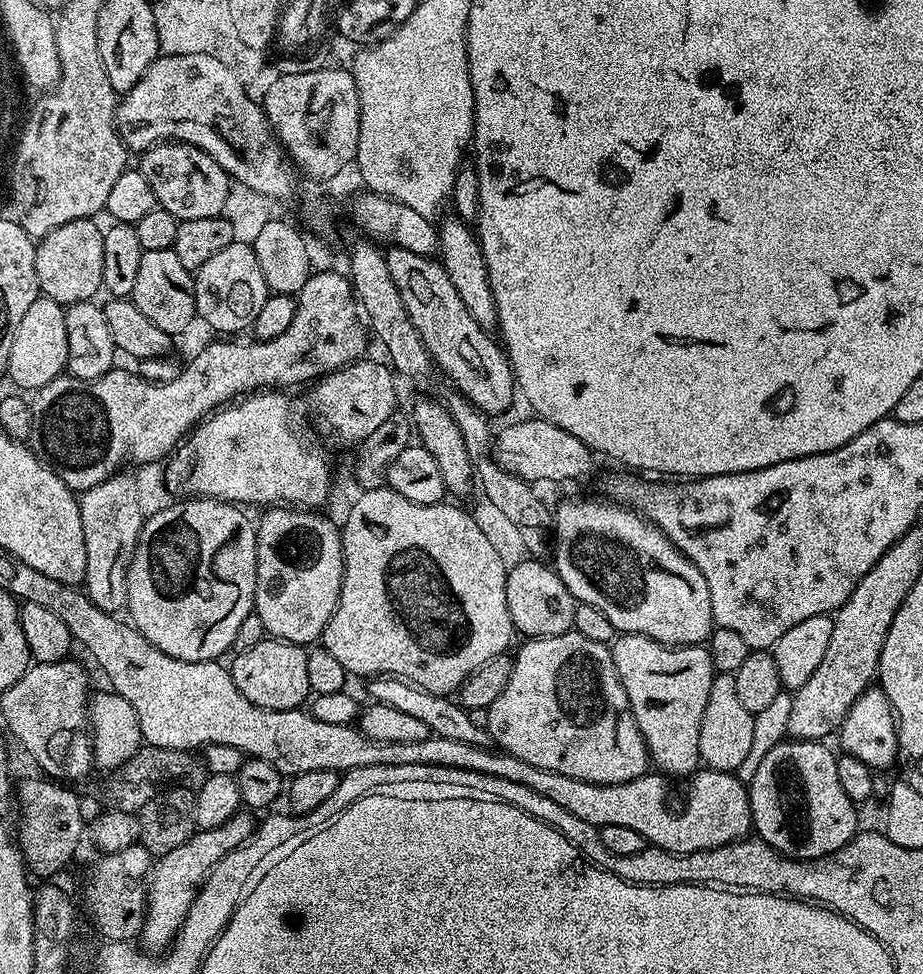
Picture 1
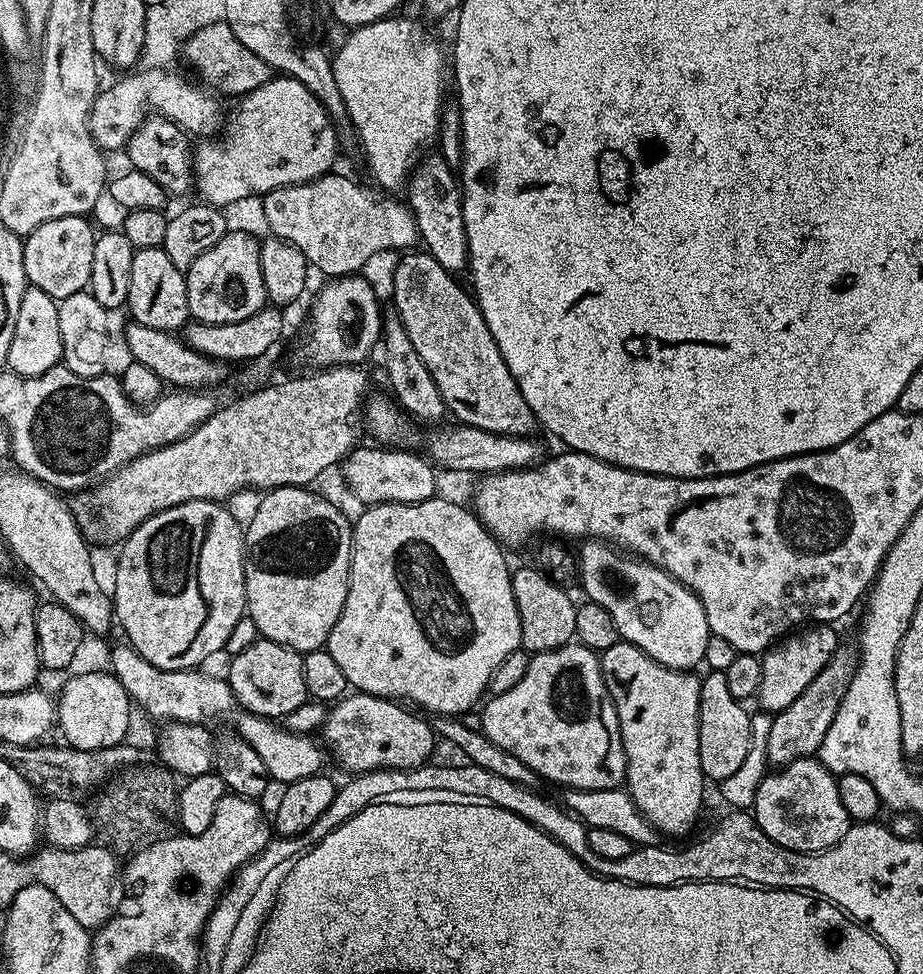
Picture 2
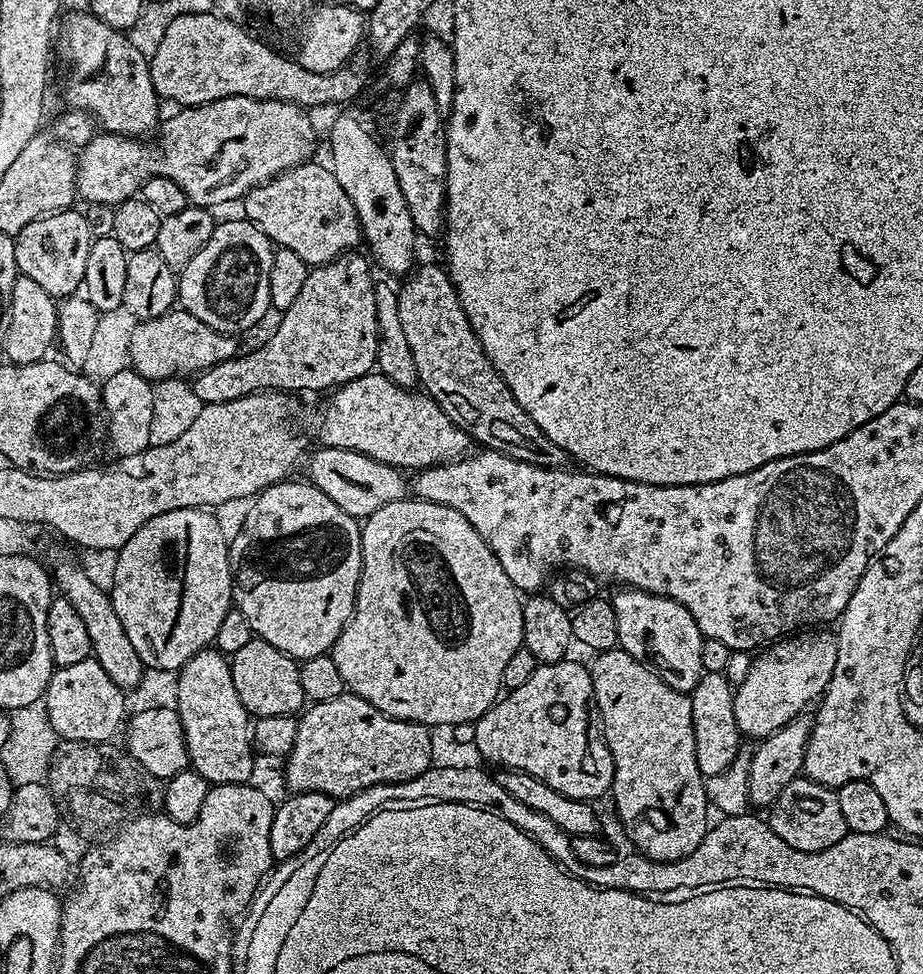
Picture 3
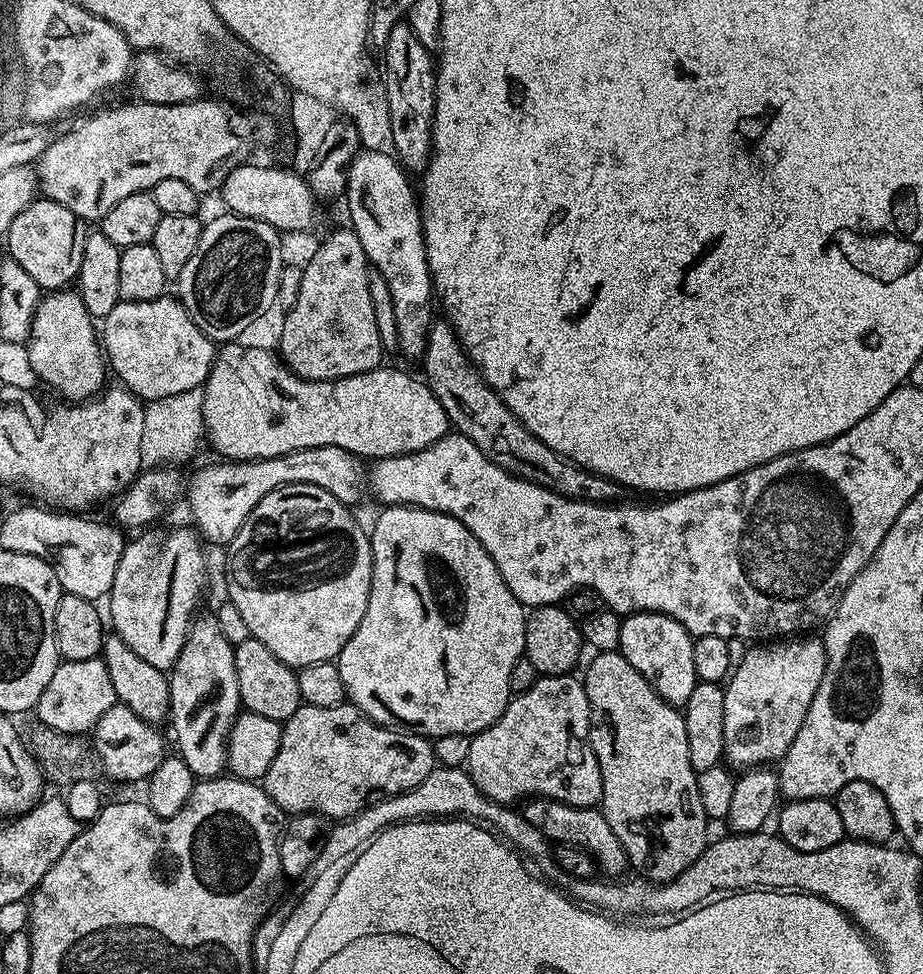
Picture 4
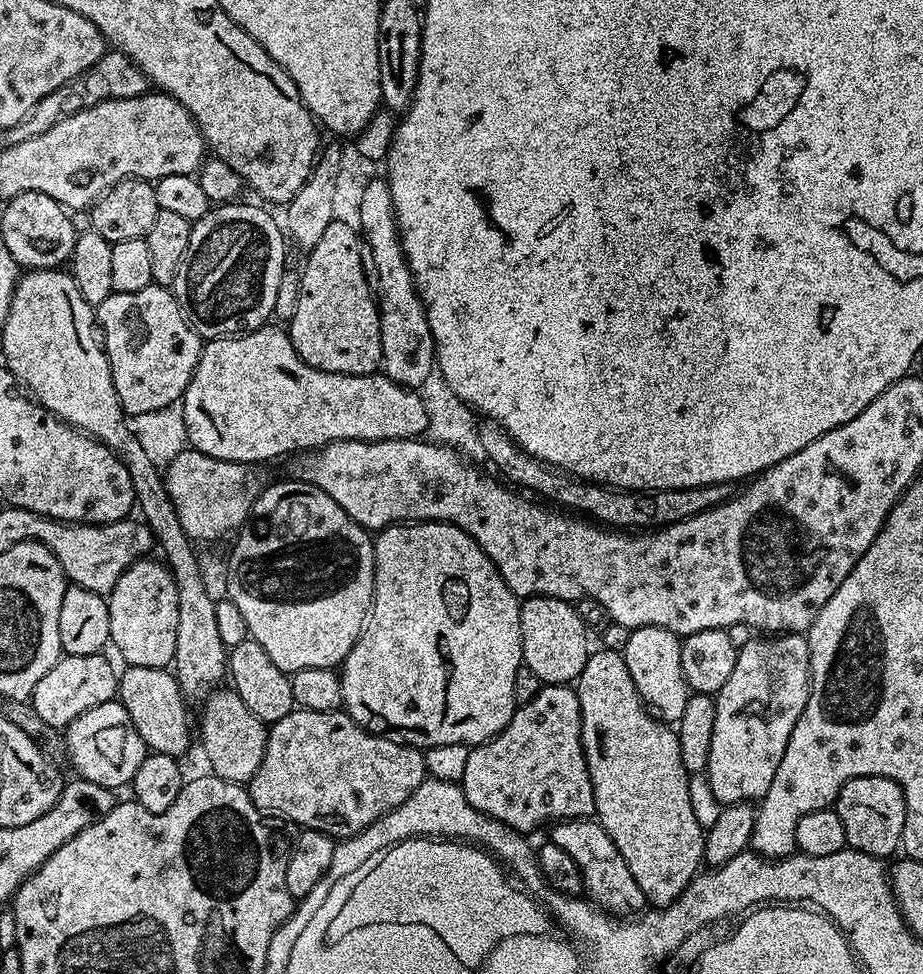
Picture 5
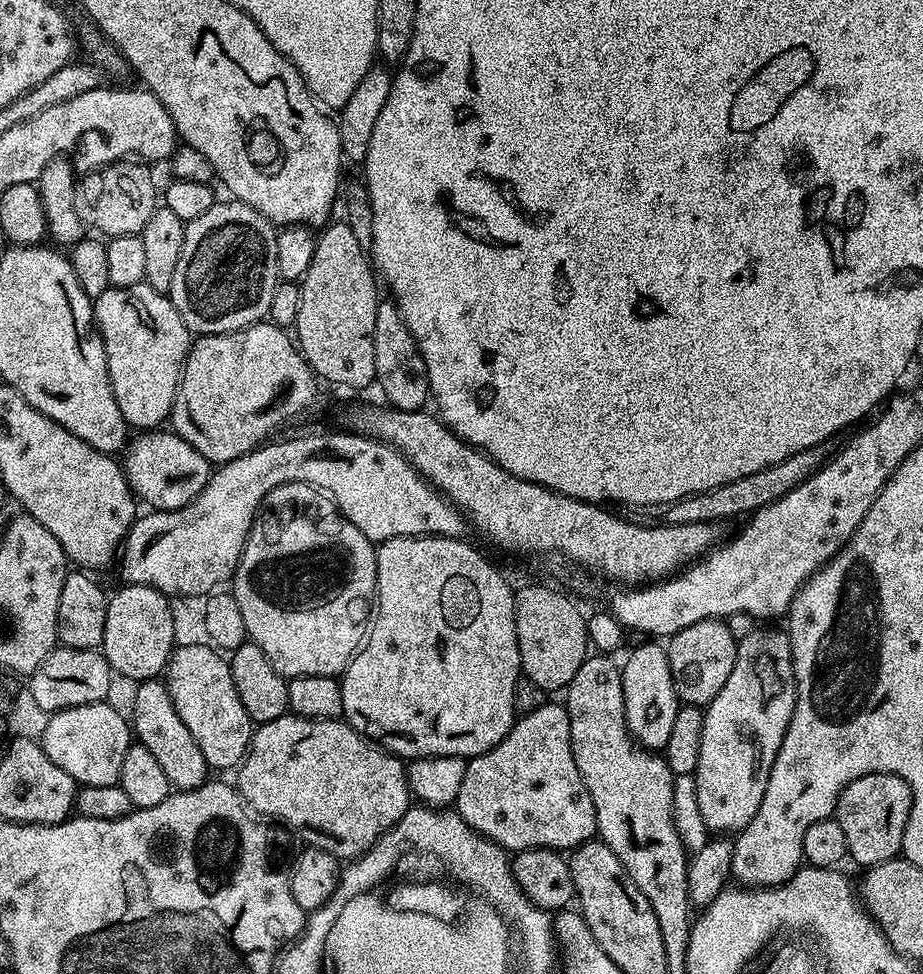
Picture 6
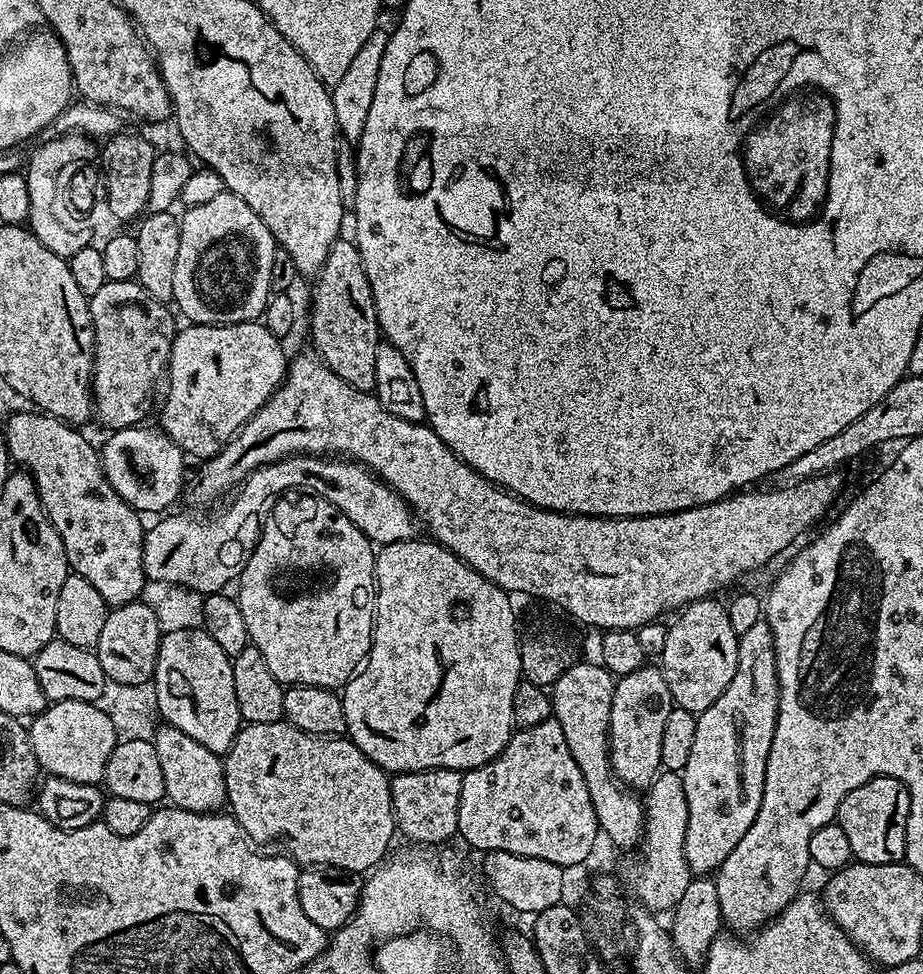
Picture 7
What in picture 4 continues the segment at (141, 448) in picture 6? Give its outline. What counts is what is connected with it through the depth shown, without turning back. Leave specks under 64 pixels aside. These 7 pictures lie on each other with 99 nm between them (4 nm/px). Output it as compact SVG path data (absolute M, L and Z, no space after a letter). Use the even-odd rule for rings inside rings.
M310 446L306 450L294 450L290 454L278 454L278 458L269 460L238 460L220 462L224 464L208 464L200 468L186 484L186 500L188 508L196 519L195 531L205 541L227 546L238 534L242 522L270 494L270 490L281 488L287 484L309 484L318 486L343 504L355 506L369 491L368 472L361 457L353 452L342 450L338 446Z

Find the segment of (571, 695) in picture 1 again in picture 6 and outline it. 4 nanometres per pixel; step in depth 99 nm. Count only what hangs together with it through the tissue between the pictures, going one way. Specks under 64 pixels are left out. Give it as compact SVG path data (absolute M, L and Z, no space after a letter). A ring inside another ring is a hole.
M546 702L542 706L538 706L538 710L523 713L513 723L512 729L506 734L506 738L502 738L502 742L498 742L498 746L494 746L489 752L483 752L480 756L471 757L465 766L465 774L462 777L462 786L459 787L454 803L454 810L475 832L482 834L488 840L493 840L495 844L507 848L512 854L525 852L528 848L571 850L586 843L587 840L593 839L597 835L594 802L590 802L590 790L586 790L586 782L582 782L582 774L578 774L578 766L574 766L574 754L570 750L570 718L567 707L563 703Z

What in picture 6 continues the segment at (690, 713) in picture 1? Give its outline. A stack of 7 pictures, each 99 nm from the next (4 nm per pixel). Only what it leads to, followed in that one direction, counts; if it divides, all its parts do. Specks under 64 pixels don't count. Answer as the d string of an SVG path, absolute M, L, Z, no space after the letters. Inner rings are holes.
M592 654L582 662L578 672L566 687L566 707L568 709L568 717L570 718L570 750L574 754L574 766L578 766L578 774L582 774L582 782L586 782L586 790L590 790L590 802L594 802L594 814L596 815L596 831L599 839L603 840L606 846L610 846L610 850L614 850L614 855L618 858L618 862L622 862L622 866L626 870L626 874L630 874L630 878L634 878L634 886L638 886L638 890L642 890L642 894L646 894L646 902L650 902L650 906L654 906L654 918L663 921L668 915L676 916L679 912L689 911L688 902L688 862L689 853L684 847L684 839L680 837L680 832L676 829L674 822L674 814L672 807L674 806L674 777L670 766L664 760L663 755L657 754L655 751L640 747L633 740L630 730L626 726L626 718L624 717L624 699L622 698L622 674L620 673L621 665L616 664L611 655L608 654Z

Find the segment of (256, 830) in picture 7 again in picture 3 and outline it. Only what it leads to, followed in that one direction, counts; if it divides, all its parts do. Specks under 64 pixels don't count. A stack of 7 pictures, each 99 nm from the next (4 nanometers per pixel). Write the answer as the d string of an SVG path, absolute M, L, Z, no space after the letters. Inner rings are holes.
M347 690L338 698L315 701L296 722L294 746L284 768L287 791L347 798L375 784L401 784L418 778L434 764L428 732L429 725L388 716Z

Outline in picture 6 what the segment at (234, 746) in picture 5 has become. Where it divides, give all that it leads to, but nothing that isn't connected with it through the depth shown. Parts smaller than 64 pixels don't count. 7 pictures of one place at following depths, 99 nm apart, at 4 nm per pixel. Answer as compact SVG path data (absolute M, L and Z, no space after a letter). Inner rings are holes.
M207 643L183 644L173 651L166 669L174 710L186 722L186 730L194 734L194 742L198 742L209 769L235 769L248 752L254 725L246 714L246 706L242 706L242 698L238 698L238 690L234 690L228 660Z

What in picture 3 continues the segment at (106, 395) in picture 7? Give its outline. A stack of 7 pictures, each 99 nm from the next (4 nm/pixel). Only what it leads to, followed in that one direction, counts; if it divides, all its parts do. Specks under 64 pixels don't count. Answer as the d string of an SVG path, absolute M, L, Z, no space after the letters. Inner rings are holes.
M176 306L158 318L137 323L130 338L130 364L138 374L153 382L176 377L191 378L197 372L204 372L210 366L237 355L236 340L235 335L214 330L214 326L206 326L206 322Z

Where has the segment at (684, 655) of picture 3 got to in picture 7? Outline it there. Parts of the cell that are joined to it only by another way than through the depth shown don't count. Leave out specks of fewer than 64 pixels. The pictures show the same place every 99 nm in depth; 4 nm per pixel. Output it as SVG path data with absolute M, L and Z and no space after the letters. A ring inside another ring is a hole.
M645 666L616 680L614 702L610 702L608 757L612 773L629 790L647 790L661 771L662 730L674 707L670 686L656 666Z

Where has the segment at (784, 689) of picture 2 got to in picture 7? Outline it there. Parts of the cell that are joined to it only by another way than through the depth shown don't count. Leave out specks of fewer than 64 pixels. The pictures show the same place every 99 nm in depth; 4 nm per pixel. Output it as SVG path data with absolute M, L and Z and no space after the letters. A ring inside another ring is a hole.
M762 618L751 629L742 634L738 642L738 666L730 686L722 690L722 698L714 702L706 711L699 713L694 730L694 746L690 749L690 759L683 770L686 790L686 862L696 876L708 876L726 862L726 854L742 842L742 834L750 830L750 822L762 806L762 794L766 782L766 762L770 754L770 742L774 742L774 726L778 718L778 670L774 654L774 634L767 619Z

